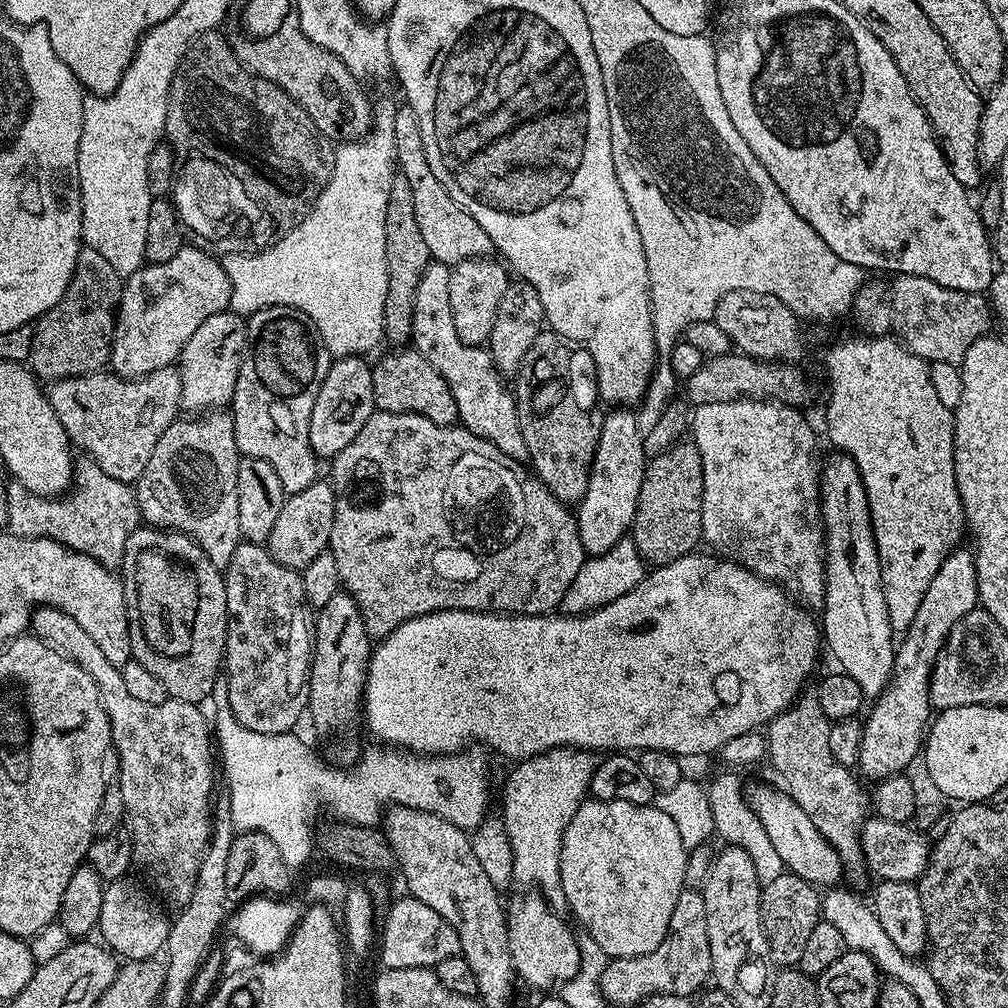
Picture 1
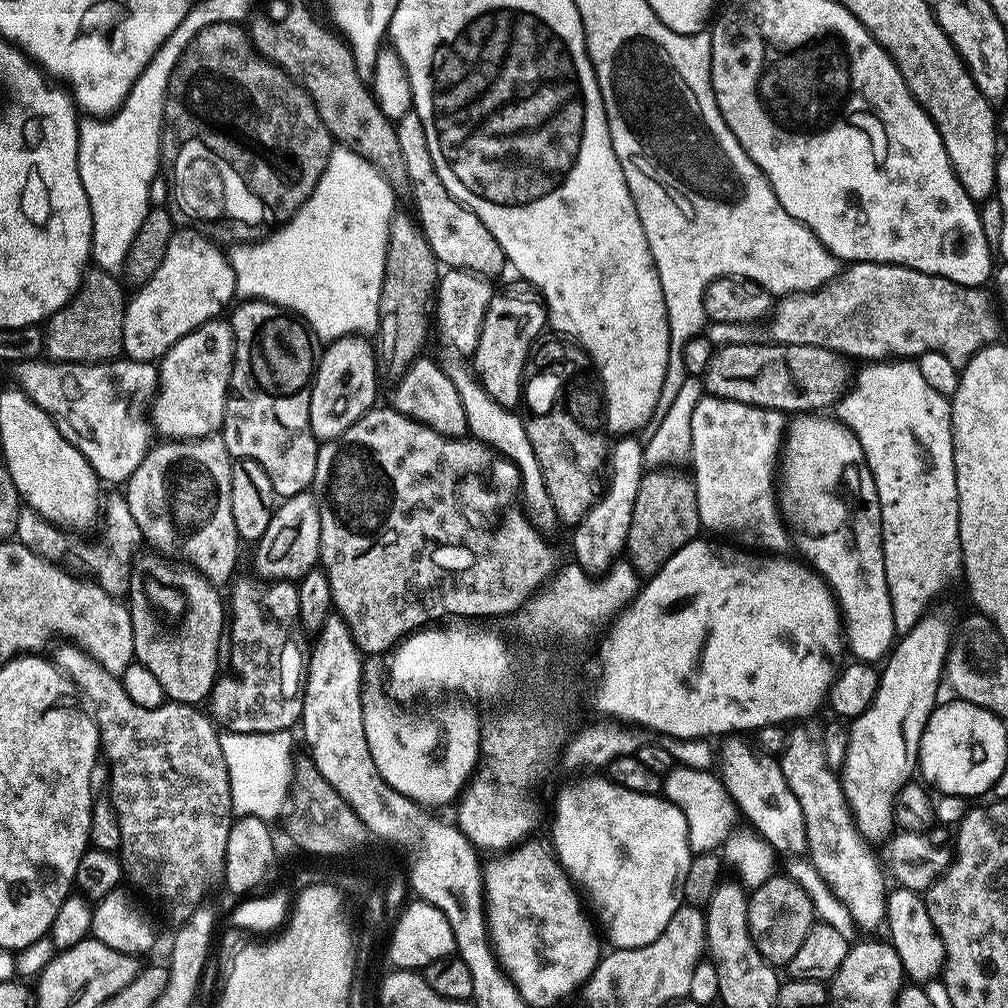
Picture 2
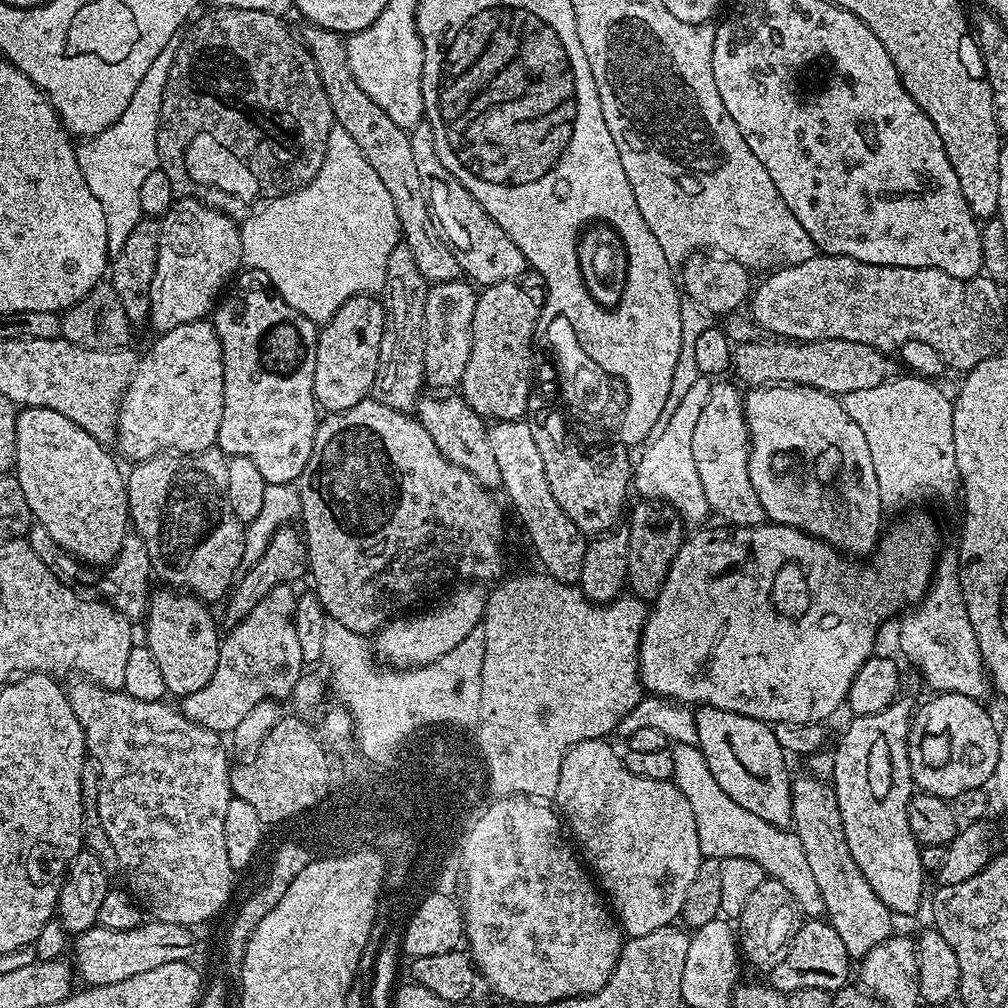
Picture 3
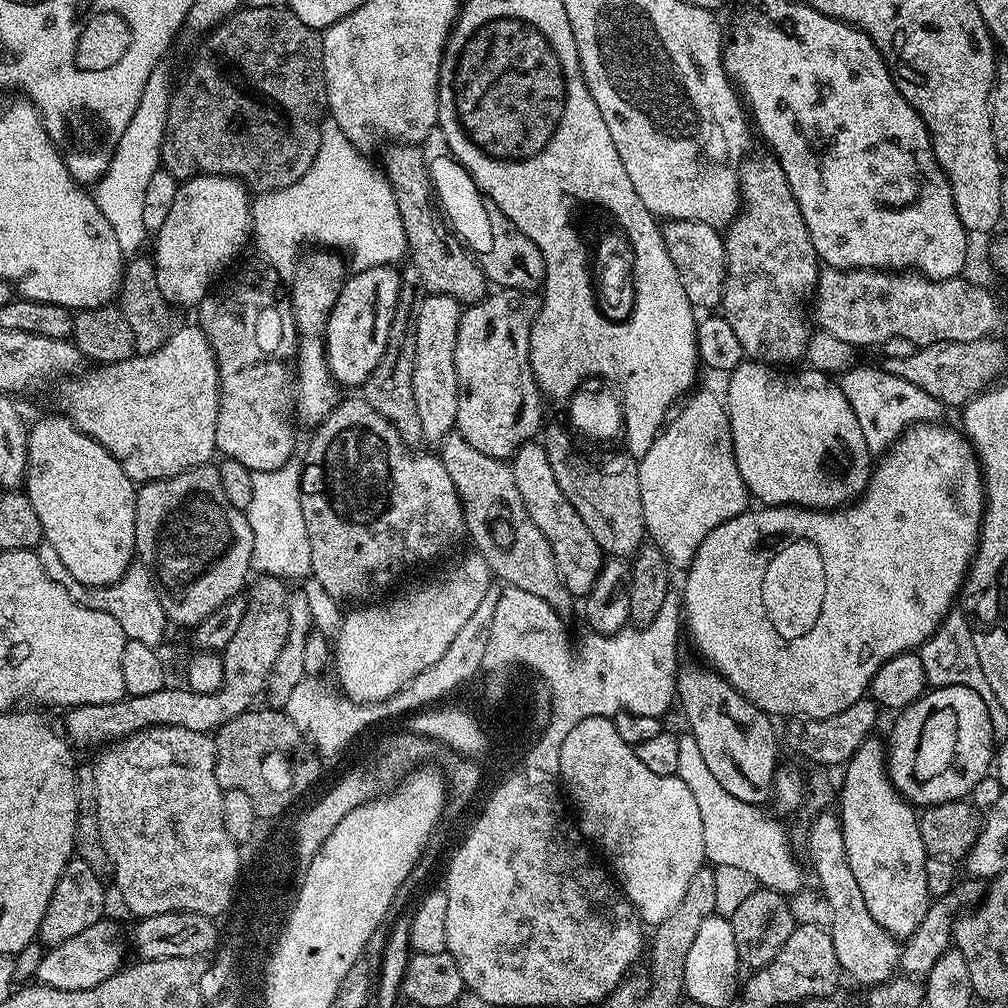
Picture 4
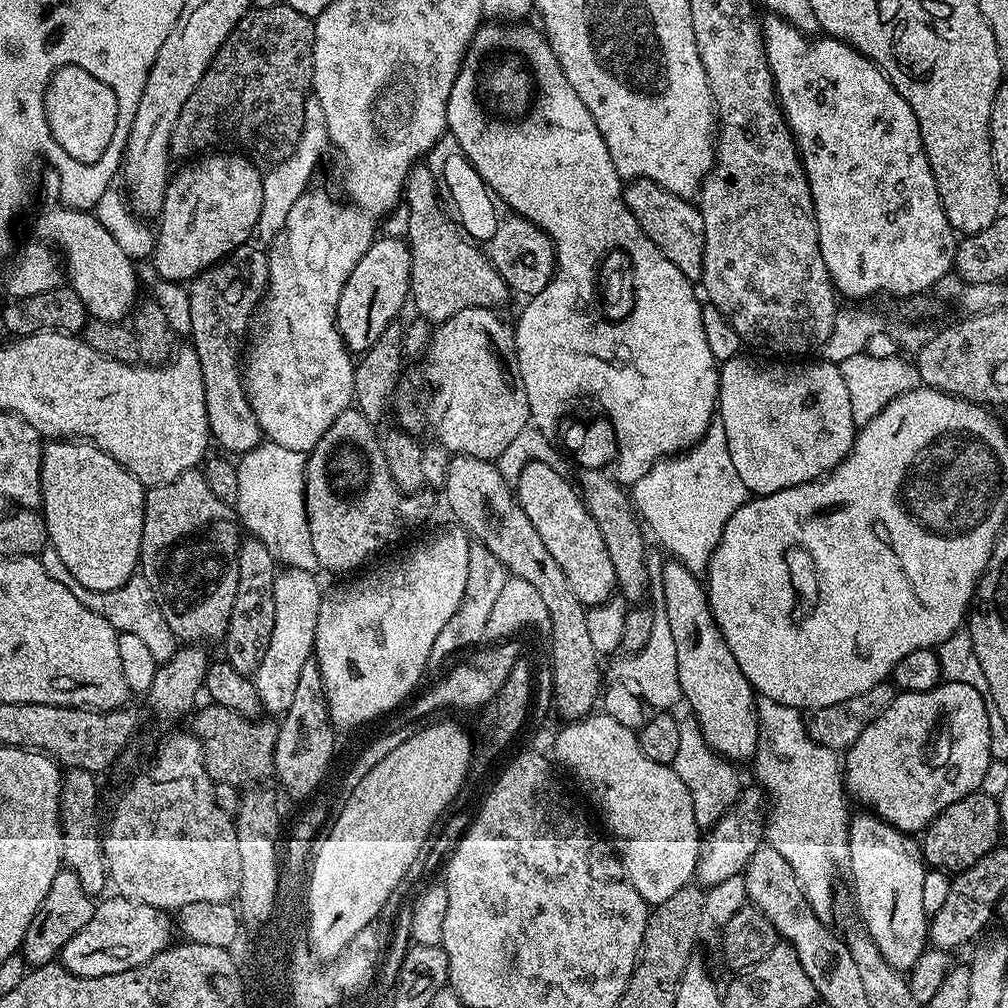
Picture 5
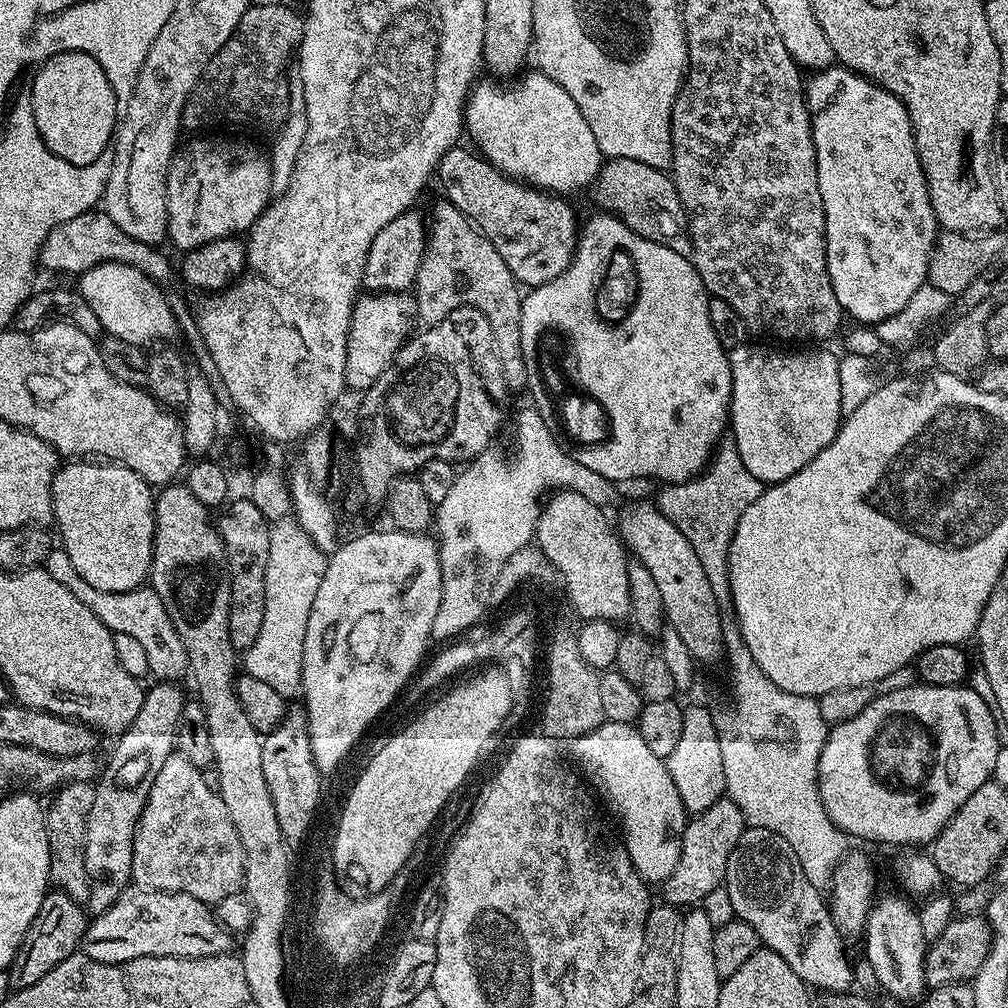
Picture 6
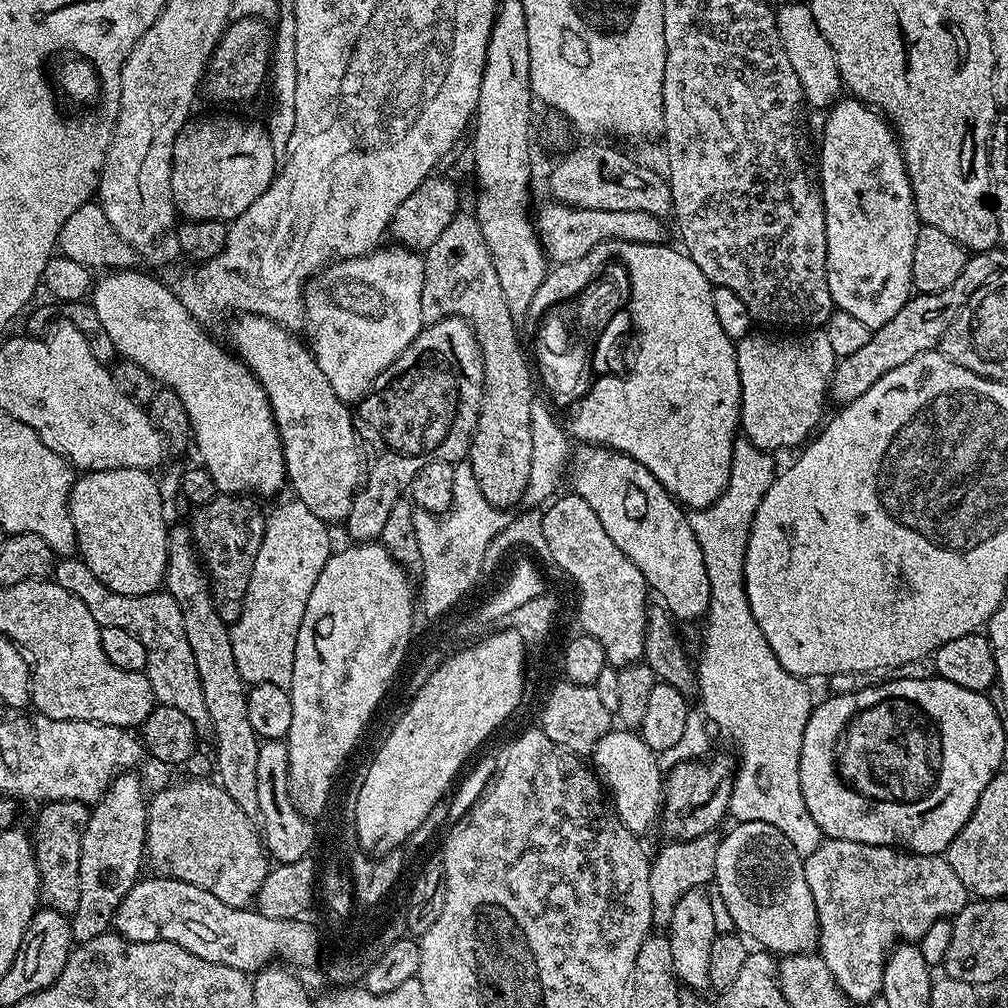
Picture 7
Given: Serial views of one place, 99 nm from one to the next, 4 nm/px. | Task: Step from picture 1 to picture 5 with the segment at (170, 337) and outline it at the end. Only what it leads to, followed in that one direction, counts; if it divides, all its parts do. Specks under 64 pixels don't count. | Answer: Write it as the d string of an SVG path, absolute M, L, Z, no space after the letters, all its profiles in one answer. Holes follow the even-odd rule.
M204 154L199 158L193 159L180 173L173 175L168 182L168 189L164 195L164 205L160 211L158 217L158 223L160 223L160 228L156 232L156 250L154 253L154 261L156 260L156 272L164 280L184 280L183 282L191 282L195 276L199 276L200 273L211 268L214 264L219 264L225 258L231 257L232 252L236 248L241 248L243 244L249 243L253 238L254 233L257 231L260 215L262 214L262 182L264 177L262 175L261 169L256 169L254 165L251 164L253 161L249 159L247 155L236 154L240 156L212 156L216 154Z

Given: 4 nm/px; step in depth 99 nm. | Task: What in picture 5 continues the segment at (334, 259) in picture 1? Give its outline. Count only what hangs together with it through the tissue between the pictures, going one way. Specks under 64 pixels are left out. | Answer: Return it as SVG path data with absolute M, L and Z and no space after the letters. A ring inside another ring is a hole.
M312 110L304 117L304 129L302 130L302 138L298 142L298 146L292 155L286 159L271 165L269 172L263 173L264 181L262 182L262 214L258 225L259 235L275 237L277 232L283 232L284 223L286 222L286 214L290 214L290 206L294 206L294 202L298 202L298 198L309 191L312 175L316 172L316 163L320 160L320 155L324 151L329 151L330 141L328 139L328 131L326 130L326 122L319 111Z

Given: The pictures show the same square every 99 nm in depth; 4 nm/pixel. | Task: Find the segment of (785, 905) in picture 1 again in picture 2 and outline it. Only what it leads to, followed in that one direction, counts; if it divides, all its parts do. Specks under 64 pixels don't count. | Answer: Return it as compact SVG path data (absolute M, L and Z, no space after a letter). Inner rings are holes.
M773 874L762 886L751 889L748 897L748 925L752 940L762 954L762 958L773 966L786 966L798 946L806 942L806 934L814 923L814 913L806 890L798 886L787 874Z

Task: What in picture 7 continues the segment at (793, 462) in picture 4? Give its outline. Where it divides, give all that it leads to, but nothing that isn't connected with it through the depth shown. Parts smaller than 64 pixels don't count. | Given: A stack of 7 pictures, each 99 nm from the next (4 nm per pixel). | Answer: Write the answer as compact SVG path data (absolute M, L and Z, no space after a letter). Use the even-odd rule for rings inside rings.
M753 330L746 338L735 341L740 379L740 428L754 446L776 454L779 448L803 445L821 427L820 415L824 412L824 400L826 404L828 385L832 383L832 371L838 358L822 330L800 330L795 334L760 331L764 332Z

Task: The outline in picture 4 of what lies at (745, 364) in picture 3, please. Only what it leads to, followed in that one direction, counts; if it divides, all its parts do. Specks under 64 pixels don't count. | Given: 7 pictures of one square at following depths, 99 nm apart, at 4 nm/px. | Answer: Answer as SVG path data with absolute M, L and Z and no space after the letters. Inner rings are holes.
M996 338L978 341L942 341L917 347L910 358L887 358L882 367L892 375L898 375L918 386L929 398L939 400L941 405L963 406L983 392L993 382L999 381L1004 372L1004 352Z

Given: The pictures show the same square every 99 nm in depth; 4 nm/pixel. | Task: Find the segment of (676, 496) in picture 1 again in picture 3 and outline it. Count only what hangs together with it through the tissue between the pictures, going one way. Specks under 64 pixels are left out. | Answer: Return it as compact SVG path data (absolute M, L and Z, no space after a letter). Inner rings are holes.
M640 502L636 509L631 509L627 517L628 549L630 562L628 563L627 587L631 595L637 596L645 602L655 601L668 577L670 566L684 545L686 539L686 525L679 514L668 504L659 502Z

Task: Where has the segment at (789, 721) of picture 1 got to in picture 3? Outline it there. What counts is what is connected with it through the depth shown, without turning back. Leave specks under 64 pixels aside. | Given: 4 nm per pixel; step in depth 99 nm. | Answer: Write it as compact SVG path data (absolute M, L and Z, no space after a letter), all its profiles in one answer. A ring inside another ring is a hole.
M811 774L803 775L797 775L792 781L791 827L798 838L802 838L802 850L806 850L814 882L818 882L818 890L822 890L828 923L838 930L838 938L842 938L849 957L863 958L867 952L874 950L874 946L886 942L893 935L894 914L884 905L882 898L870 890L870 882L862 878L862 870L858 870L858 862L854 862L850 846L846 846L846 830L838 810L836 789L831 783L816 779Z

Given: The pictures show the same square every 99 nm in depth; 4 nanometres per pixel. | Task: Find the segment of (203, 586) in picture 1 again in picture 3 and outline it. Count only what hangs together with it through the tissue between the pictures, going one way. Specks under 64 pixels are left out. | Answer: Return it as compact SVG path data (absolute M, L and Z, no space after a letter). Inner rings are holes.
M160 586L151 593L148 601L148 640L146 647L158 662L162 679L166 681L169 693L176 698L202 690L218 666L220 641L222 639L218 620L208 613L209 605L195 596L175 588Z

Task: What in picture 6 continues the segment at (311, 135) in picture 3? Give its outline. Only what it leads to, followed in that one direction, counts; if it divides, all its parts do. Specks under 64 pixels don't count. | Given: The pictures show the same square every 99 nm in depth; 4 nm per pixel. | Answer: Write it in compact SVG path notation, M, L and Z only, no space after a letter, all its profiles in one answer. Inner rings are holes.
M253 3L190 90L181 125L192 134L199 133L199 128L249 128L269 134L279 130L290 111L288 63L293 63L303 33L304 18L299 11L284 4Z

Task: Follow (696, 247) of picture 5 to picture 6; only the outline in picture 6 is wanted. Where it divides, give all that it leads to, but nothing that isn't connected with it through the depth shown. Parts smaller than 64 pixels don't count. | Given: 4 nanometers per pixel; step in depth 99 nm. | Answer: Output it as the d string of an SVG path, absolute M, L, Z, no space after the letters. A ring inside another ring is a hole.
M634 158L605 159L600 172L590 185L590 193L601 204L605 213L619 218L630 230L637 232L642 238L650 238L650 242L658 242L662 246L670 246L678 254L688 256L692 250L692 238L688 234L688 215L684 213L682 202L678 198L678 190L674 186L671 175L667 171L646 166L646 162L634 162Z

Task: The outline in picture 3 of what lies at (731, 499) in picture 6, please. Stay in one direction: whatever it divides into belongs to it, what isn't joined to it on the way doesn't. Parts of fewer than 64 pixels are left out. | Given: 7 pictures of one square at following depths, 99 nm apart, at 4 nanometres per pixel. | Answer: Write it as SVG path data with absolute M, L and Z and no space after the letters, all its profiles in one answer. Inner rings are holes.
M697 375L695 379L689 382L680 401L671 405L662 427L647 441L643 449L645 452L641 454L640 460L638 456L634 464L635 495L637 492L645 501L670 505L688 526L703 525L707 521L704 519L710 516L706 490L702 490L702 478L698 478L698 466L694 466L692 443L698 414L702 414L706 398L710 398L713 381L702 375Z

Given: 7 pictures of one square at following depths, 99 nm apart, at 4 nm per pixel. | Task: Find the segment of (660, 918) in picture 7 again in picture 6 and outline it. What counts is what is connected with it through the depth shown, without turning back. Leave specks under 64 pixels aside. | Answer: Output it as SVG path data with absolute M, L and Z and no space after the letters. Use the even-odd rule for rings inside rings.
M727 796L720 797L707 810L695 815L685 825L681 836L680 862L661 885L663 901L673 907L688 908L701 903L710 891L721 887L729 854L738 844L745 827L744 815Z

